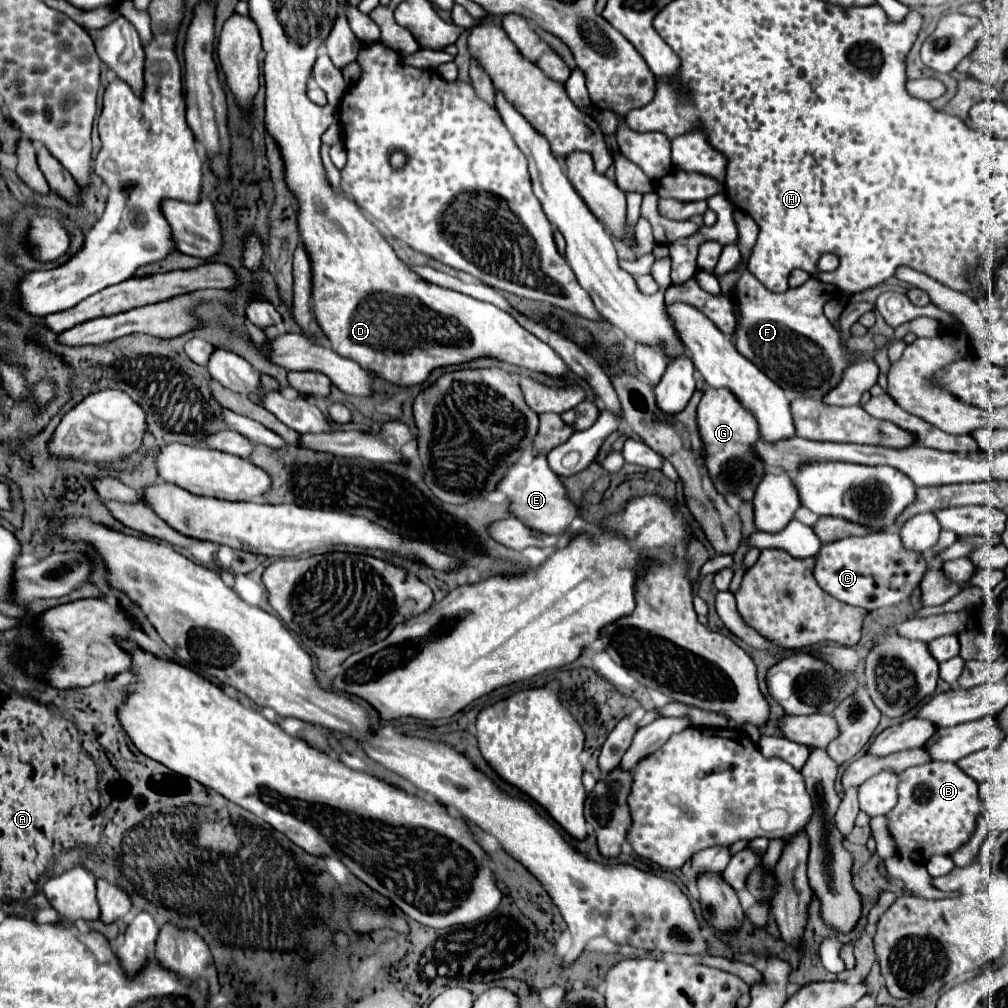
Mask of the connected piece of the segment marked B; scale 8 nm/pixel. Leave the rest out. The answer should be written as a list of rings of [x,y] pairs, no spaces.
[[[927,762],[907,768],[901,774],[899,802],[887,814],[891,834],[899,844],[899,854],[917,864],[925,864],[933,854],[951,854],[969,840],[981,808],[979,784],[967,778],[953,762]]]

